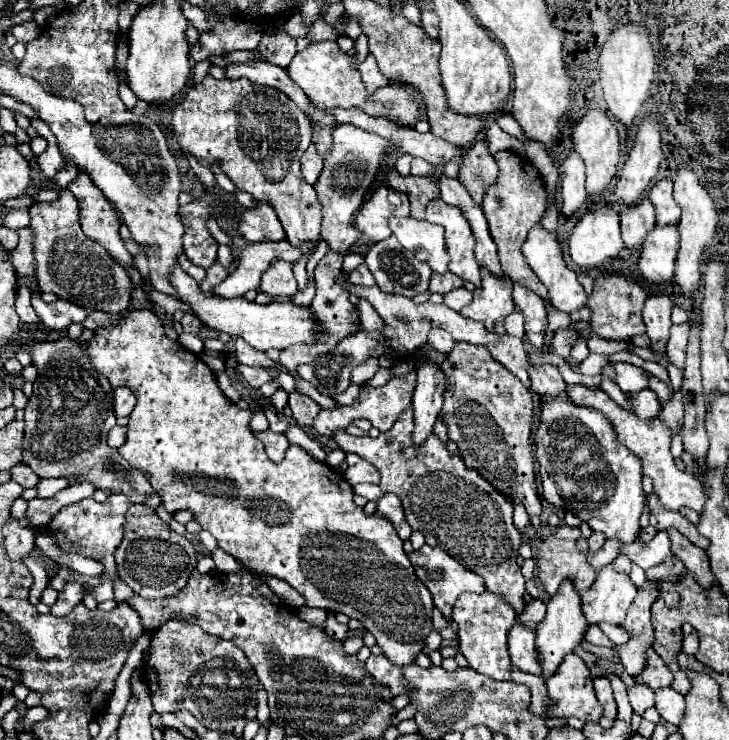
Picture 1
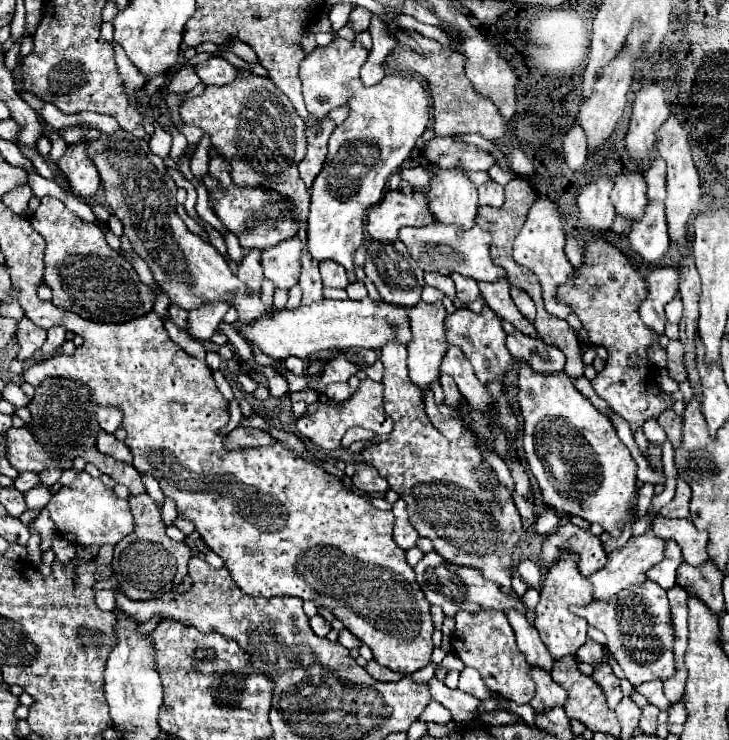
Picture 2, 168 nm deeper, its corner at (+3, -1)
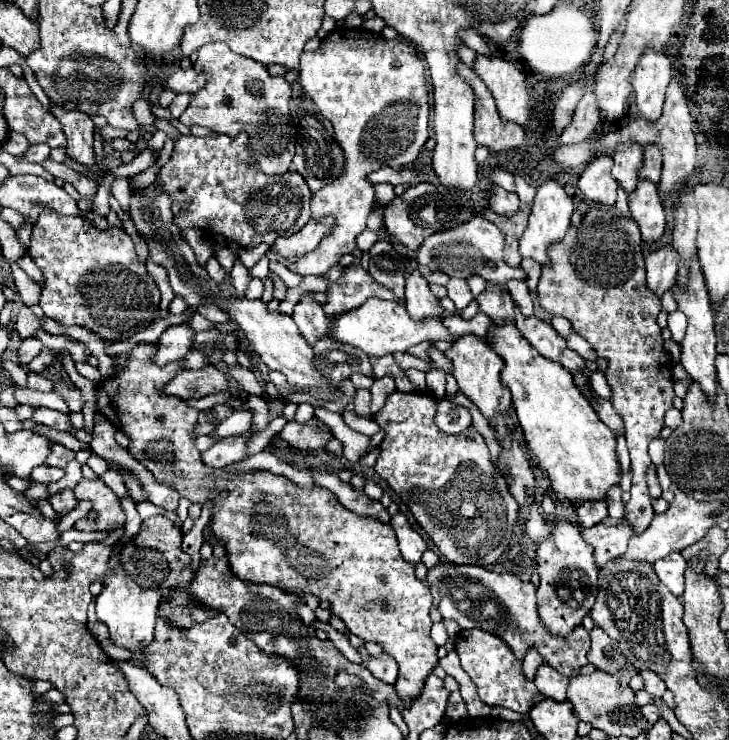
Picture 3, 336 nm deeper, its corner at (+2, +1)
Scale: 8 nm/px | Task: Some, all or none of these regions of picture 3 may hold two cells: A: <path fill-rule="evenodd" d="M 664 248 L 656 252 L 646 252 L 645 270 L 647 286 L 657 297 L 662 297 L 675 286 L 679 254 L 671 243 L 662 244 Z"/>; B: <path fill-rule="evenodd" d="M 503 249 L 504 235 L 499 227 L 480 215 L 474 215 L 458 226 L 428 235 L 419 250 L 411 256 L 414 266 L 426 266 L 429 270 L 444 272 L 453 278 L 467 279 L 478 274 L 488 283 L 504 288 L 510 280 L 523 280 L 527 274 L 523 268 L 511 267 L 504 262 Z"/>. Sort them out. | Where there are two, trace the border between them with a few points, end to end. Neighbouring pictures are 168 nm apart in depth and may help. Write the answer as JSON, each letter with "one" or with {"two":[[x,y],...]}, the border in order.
{"A":"one","B":"one"}

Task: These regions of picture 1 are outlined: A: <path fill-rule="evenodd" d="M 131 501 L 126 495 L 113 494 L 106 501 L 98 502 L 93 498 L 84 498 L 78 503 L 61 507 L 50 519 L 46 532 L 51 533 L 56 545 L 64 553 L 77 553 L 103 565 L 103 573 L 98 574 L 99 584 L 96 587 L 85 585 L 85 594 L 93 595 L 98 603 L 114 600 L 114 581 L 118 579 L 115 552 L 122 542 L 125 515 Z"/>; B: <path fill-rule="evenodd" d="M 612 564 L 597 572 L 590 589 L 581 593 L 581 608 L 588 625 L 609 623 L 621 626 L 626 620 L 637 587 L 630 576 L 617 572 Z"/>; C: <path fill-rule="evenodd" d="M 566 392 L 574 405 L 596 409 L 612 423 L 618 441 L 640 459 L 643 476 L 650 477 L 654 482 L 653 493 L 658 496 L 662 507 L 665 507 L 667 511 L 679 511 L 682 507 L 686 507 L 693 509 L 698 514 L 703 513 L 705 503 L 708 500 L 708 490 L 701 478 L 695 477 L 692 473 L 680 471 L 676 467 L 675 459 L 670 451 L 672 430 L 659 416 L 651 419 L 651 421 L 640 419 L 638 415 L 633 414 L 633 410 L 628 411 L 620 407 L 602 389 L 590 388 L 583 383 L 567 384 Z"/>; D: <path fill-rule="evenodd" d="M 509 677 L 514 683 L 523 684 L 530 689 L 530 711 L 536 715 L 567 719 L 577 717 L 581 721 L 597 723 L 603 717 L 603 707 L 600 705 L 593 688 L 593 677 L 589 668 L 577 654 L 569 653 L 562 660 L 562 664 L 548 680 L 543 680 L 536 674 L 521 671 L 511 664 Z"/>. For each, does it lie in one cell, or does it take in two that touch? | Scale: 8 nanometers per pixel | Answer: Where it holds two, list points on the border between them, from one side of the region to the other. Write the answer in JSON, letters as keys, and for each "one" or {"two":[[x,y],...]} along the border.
{"A":"one","B":"one","C":"one","D":{"two":[[545,680],[547,700],[544,705],[545,715]]}}

